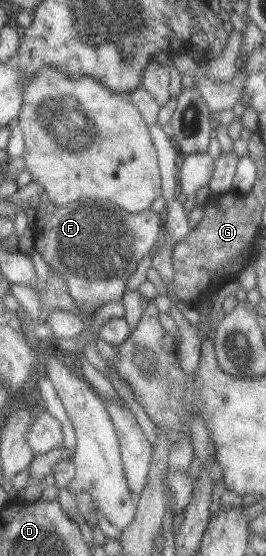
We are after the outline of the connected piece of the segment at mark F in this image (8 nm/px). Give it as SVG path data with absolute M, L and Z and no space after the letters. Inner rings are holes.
M40 195L34 214L32 227L32 248L41 256L48 270L63 276L67 294L75 307L85 315L92 315L97 307L108 302L121 301L126 292L125 282L135 271L139 260L149 254L151 248L160 241L161 219L150 208L141 212L128 213L117 205L105 200L69 202L61 206L51 204L47 196Z

